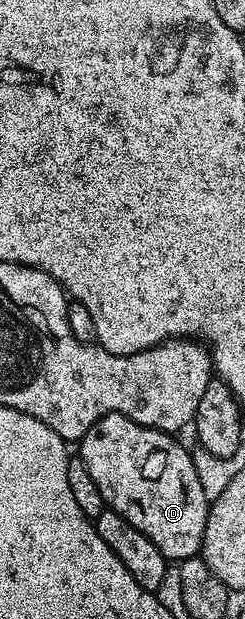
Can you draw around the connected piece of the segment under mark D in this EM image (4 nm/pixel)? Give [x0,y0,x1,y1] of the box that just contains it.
[77,413,209,563]

